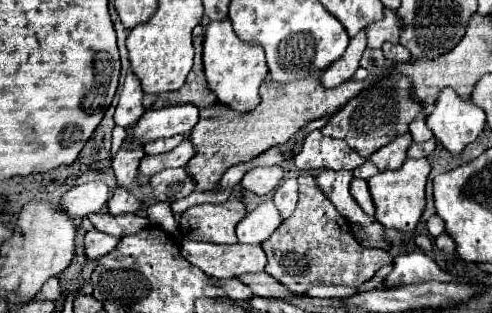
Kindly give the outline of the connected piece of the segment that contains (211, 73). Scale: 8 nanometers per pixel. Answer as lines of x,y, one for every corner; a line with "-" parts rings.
231,19
221,21
209,21
205,25
203,35
203,65
205,65
205,77
215,91
219,103
225,103
241,113
247,113
259,105
259,85
267,77
267,63
263,55
263,47
255,43
245,43
239,39
239,35
233,31

